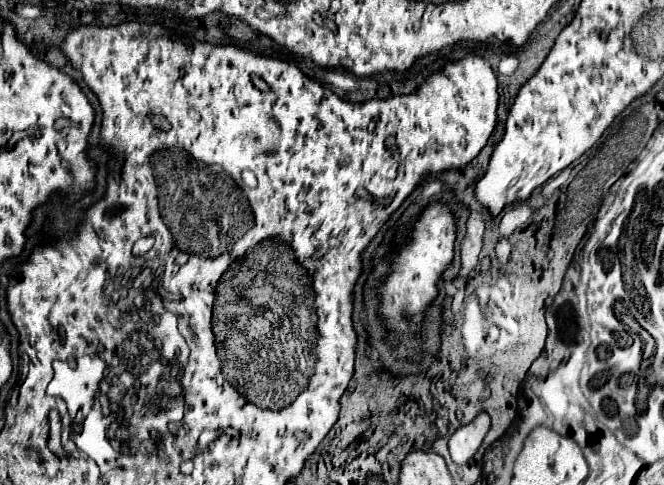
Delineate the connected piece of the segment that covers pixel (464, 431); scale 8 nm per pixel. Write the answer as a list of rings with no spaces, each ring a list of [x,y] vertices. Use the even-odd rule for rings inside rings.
[[[479,414],[473,422],[469,422],[467,426],[461,426],[457,428],[447,446],[449,446],[449,454],[451,454],[451,460],[457,464],[457,466],[463,466],[467,464],[475,452],[479,450],[487,430],[489,430],[489,424],[491,424],[491,418],[487,414]]]

